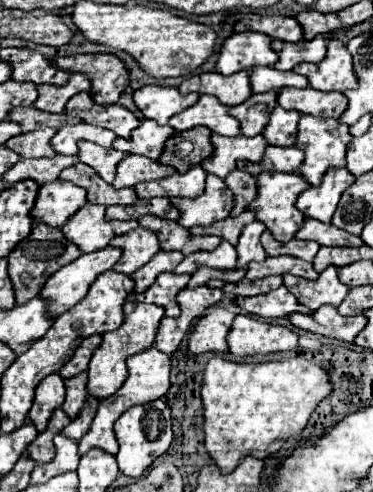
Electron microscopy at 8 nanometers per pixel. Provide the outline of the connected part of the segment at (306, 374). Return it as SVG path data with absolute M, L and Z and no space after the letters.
M213 356L205 368L205 382L203 382L203 406L205 406L205 448L219 466L223 474L229 474L245 456L253 456L259 460L265 460L279 452L283 442L301 432L307 426L307 420L311 412L317 408L317 404L331 394L331 380L329 374L299 356L287 358L283 362L249 362L239 364L225 360L221 356Z

